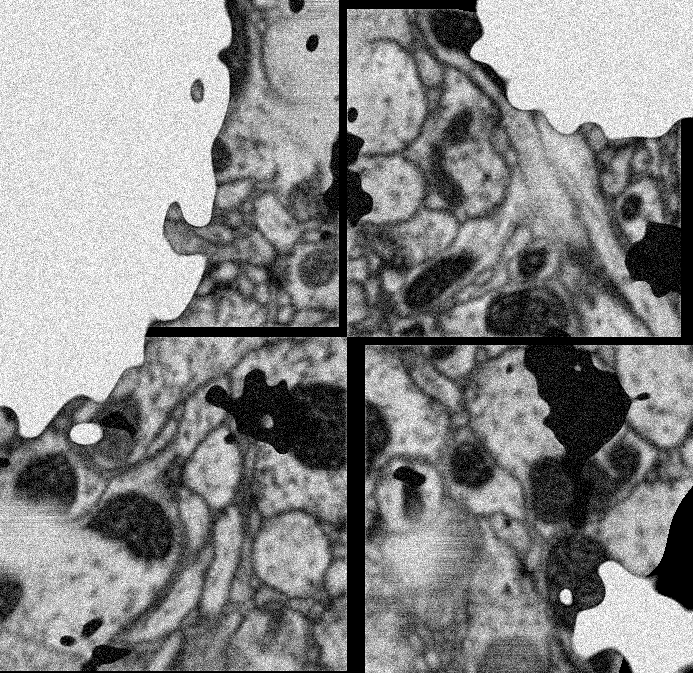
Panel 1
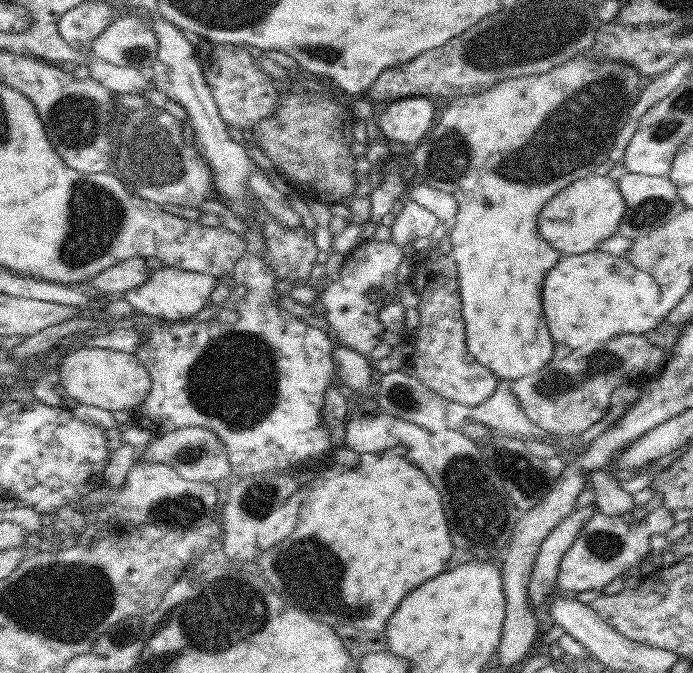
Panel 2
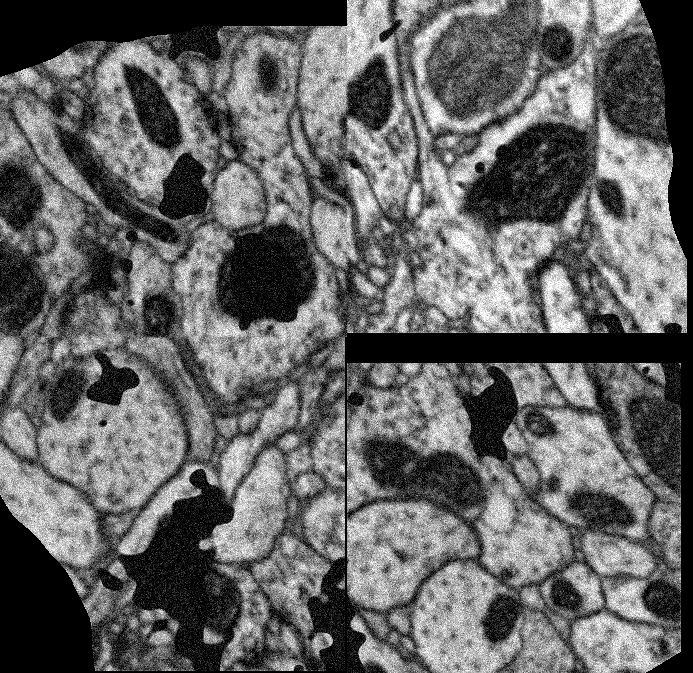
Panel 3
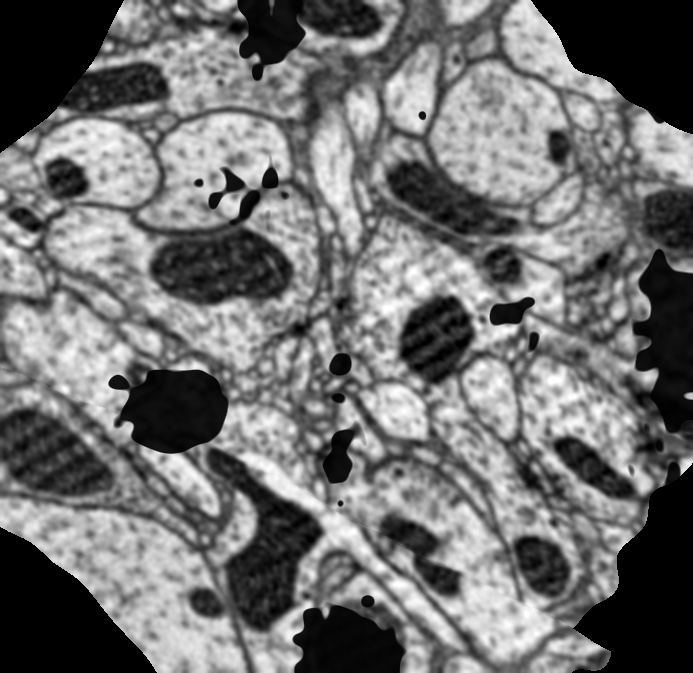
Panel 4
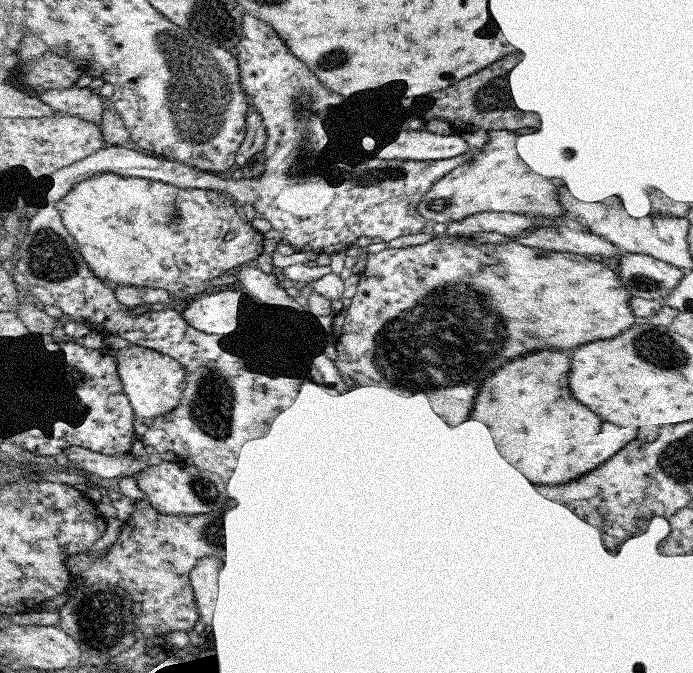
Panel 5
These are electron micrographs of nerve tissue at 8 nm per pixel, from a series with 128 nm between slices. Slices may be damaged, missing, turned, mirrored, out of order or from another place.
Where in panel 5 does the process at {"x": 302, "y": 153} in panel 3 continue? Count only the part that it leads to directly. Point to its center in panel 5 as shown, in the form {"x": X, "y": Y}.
{"x": 133, "y": 297}

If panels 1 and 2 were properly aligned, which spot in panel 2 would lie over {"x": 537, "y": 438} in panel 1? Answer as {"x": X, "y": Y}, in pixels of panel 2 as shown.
{"x": 345, "y": 519}

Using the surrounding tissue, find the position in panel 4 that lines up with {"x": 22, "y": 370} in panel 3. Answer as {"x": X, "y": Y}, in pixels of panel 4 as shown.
{"x": 607, "y": 155}

